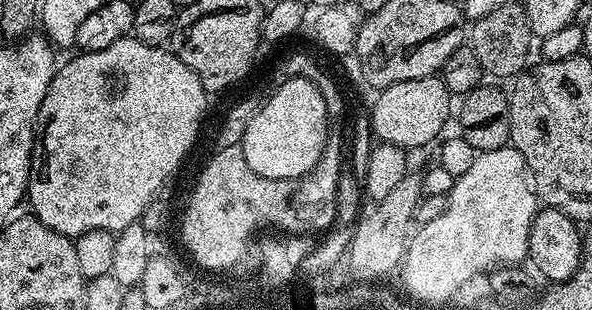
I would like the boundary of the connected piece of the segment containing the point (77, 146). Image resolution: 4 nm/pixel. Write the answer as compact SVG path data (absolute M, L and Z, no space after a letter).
M132 35L119 39L119 43L111 43L111 47L103 47L103 51L78 52L76 56L66 65L64 62L54 72L53 82L37 116L27 205L33 208L30 209L32 216L38 217L47 227L51 227L51 231L59 231L65 237L76 239L82 237L87 231L107 231L116 235L123 227L142 220L145 209L155 197L157 189L167 179L173 165L177 164L178 158L184 153L189 141L193 139L193 132L197 129L198 117L201 117L202 111L201 87L197 84L197 80L190 76L187 66L172 51L165 47L148 45Z

